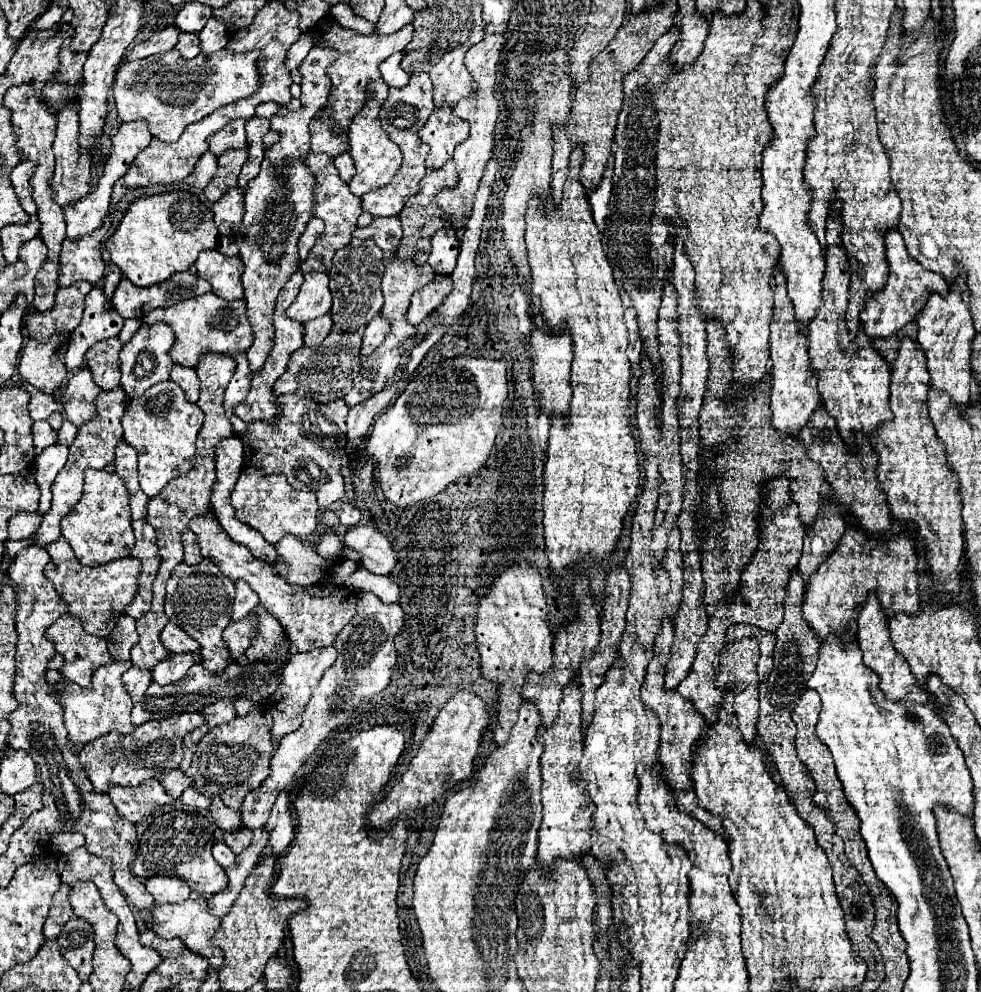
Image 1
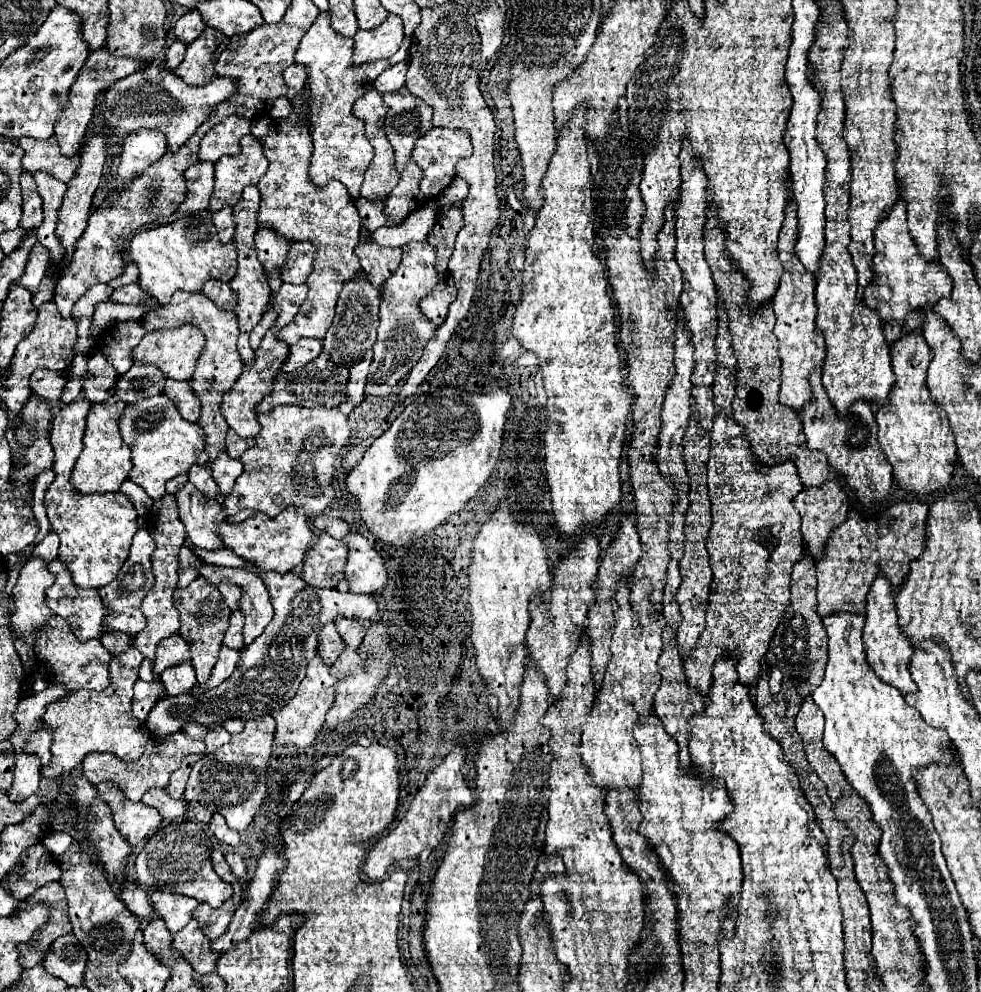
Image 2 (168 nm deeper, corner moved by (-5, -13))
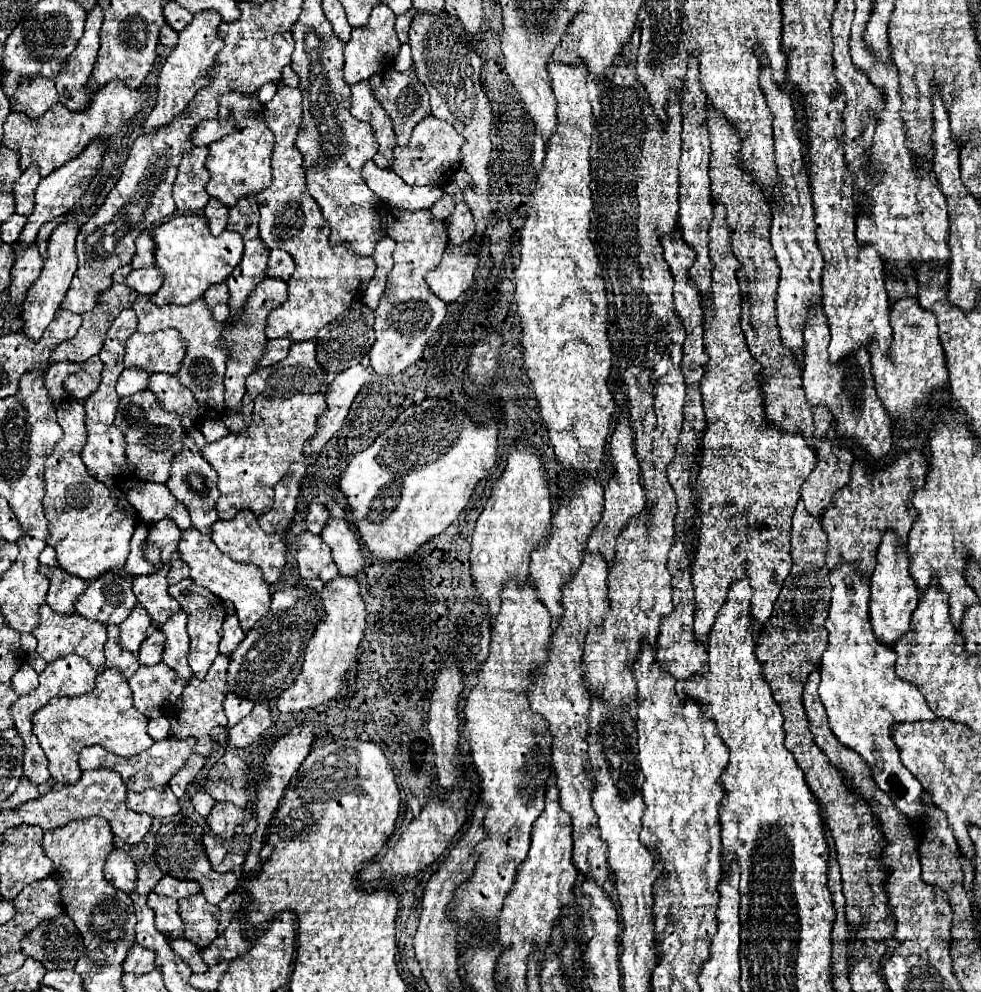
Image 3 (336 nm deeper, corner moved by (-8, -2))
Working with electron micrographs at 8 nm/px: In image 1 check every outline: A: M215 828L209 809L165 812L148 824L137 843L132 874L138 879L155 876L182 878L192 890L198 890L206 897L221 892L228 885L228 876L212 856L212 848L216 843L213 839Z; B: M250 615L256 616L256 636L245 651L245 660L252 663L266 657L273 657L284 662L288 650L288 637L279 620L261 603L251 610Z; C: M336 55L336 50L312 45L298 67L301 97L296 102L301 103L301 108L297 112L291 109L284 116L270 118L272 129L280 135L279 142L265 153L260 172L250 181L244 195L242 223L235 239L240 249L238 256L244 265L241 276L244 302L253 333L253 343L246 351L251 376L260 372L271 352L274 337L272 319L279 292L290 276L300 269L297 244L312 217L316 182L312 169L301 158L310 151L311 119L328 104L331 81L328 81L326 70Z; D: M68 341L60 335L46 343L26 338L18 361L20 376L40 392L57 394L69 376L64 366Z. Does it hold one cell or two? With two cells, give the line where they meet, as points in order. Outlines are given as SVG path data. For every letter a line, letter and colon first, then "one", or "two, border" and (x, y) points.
A: one
B: one
C: one
D: one

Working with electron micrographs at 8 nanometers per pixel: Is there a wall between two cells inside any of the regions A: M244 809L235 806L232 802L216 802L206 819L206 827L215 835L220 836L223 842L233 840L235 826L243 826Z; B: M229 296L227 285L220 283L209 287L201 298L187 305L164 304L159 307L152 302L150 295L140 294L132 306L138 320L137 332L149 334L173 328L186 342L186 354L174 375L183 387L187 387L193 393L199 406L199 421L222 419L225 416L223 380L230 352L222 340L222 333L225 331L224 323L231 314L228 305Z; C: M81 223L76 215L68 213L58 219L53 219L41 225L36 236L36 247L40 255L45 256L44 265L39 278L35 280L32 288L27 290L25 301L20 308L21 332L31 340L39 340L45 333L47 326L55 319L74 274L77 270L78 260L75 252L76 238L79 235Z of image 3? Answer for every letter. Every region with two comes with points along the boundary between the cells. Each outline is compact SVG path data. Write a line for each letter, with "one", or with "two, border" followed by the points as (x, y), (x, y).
A: one
B: two, border (202, 296), (212, 316), (218, 322), (223, 323)
C: two, border (61, 218), (47, 241), (45, 256)

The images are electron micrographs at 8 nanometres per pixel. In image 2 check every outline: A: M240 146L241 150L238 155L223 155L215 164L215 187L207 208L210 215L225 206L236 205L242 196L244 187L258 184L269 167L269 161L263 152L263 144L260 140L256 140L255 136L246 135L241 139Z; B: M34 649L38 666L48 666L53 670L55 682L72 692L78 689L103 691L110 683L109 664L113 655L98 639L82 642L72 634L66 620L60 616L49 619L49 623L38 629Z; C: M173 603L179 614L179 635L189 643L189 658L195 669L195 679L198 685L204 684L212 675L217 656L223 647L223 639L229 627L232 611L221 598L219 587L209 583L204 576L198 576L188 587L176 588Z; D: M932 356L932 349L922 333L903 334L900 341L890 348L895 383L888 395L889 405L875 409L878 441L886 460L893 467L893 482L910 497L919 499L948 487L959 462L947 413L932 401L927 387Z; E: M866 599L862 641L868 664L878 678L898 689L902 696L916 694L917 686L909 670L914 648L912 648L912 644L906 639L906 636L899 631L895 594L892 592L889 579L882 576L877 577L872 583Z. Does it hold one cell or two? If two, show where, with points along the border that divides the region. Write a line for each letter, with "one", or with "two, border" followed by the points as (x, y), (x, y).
A: one
B: one
C: one
D: one
E: one

